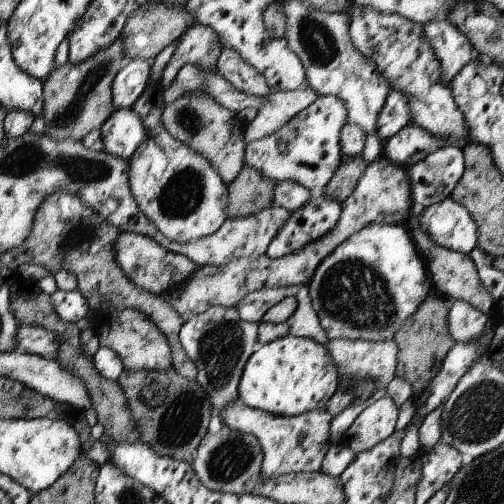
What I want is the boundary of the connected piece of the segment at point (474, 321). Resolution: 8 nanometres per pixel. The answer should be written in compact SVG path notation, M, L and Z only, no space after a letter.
M455 300L448 314L448 328L455 342L474 342L484 330L489 316L470 304Z

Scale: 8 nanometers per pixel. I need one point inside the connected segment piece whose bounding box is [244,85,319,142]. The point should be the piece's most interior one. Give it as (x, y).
(273, 112)

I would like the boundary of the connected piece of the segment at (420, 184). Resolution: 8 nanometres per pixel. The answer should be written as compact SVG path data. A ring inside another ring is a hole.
M443 146L407 169L414 208L426 208L451 196L465 169L463 149Z

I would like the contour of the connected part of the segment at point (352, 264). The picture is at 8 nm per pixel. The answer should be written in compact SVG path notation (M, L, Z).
M405 224L365 226L360 232L346 239L320 264L308 285L313 307L320 317L322 328L328 333L329 340L346 338L370 342L394 340L396 333L420 308L428 293L434 290L424 259Z

